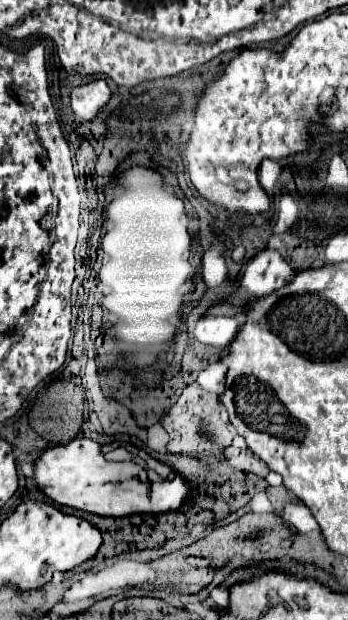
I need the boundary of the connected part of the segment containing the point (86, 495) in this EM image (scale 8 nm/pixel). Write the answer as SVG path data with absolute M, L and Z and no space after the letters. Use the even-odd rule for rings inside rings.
M74 438L70 444L58 444L44 450L34 462L34 480L36 488L42 490L50 500L70 506L82 512L92 512L98 516L128 516L134 512L168 512L178 510L190 498L190 486L174 476L172 468L150 458L146 452L130 446L130 452L144 462L126 460L110 462L104 458L100 444L88 438ZM148 472L154 472L158 478L152 482Z

